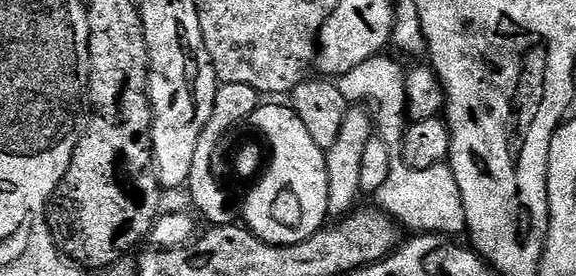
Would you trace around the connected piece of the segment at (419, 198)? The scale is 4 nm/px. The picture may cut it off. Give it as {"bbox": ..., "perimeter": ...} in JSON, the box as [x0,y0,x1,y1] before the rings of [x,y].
{"bbox":[337,53,467,237],"perimeter":[[[380,53],[369,57],[362,65],[357,65],[357,69],[349,69],[349,73],[338,76],[337,82],[341,89],[341,97],[349,105],[362,105],[373,116],[373,127],[378,138],[385,141],[385,145],[391,152],[389,161],[389,178],[381,189],[377,189],[373,196],[378,210],[384,211],[391,216],[400,228],[411,230],[411,233],[422,233],[424,235],[442,235],[444,237],[459,237],[467,230],[465,221],[465,209],[461,205],[461,193],[457,189],[457,177],[453,177],[450,166],[434,167],[433,169],[409,169],[403,160],[403,132],[405,130],[405,120],[407,113],[407,77],[404,67],[394,63],[390,59],[390,54]]]}

